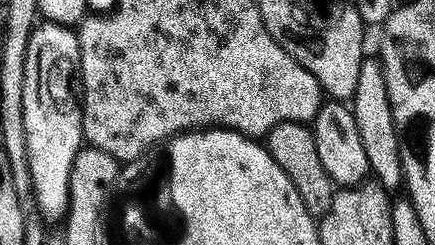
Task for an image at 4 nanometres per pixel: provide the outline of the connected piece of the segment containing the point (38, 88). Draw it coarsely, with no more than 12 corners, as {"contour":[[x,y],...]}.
{"contour":[[43,21],[25,57],[26,174],[62,220],[84,146],[79,37]]}

